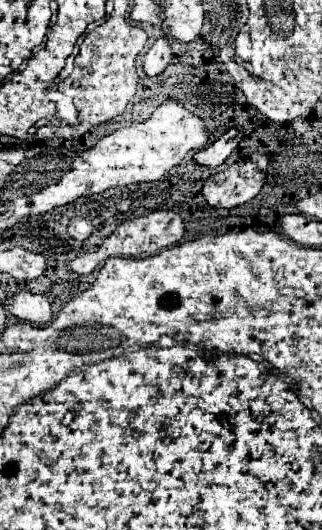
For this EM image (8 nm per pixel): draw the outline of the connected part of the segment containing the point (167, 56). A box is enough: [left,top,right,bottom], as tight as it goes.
[144,38,172,78]

